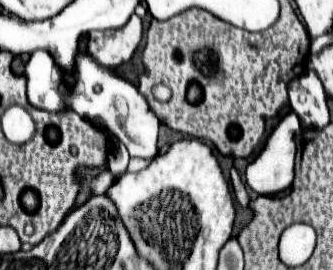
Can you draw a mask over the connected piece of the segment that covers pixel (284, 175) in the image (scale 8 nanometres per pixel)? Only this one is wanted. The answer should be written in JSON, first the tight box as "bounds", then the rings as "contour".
{"bounds":[244,111,300,195],"contour":[[[288,111],[278,121],[278,125],[272,129],[272,133],[268,135],[262,151],[246,167],[246,175],[244,175],[246,179],[244,181],[250,189],[254,189],[260,195],[272,195],[272,193],[278,193],[278,191],[284,191],[290,187],[290,183],[294,179],[294,155],[296,155],[294,135],[296,135],[296,131],[300,131],[300,121],[298,121],[294,111]]]}

